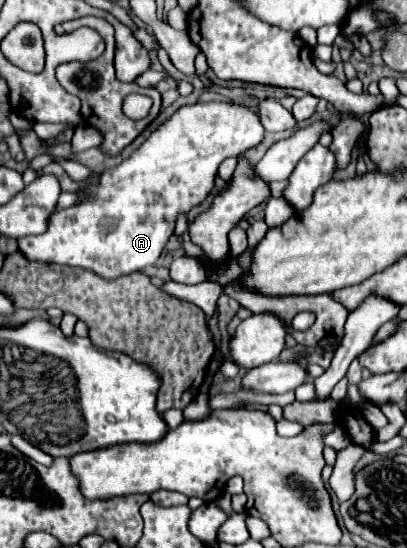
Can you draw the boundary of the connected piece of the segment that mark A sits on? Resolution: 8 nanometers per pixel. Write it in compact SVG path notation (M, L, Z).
M196 103L180 107L168 121L156 127L156 131L152 131L152 135L126 161L122 161L118 167L106 169L94 181L80 185L76 193L84 201L64 211L52 213L46 233L20 237L18 249L28 261L82 267L108 281L142 271L144 267L152 267L172 237L178 215L190 213L190 209L204 203L214 189L214 179L218 175L220 163L228 157L238 157L240 153L256 147L262 141L262 133L264 127L258 113L246 105Z

